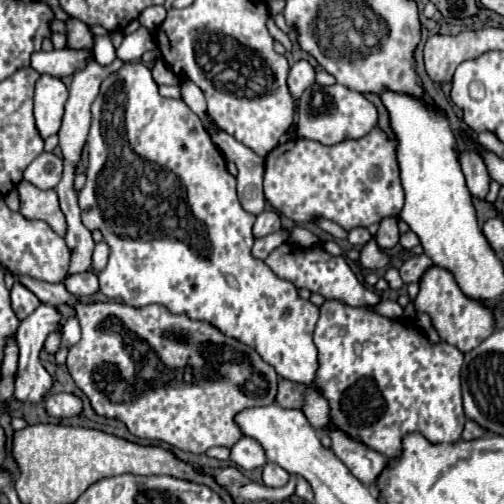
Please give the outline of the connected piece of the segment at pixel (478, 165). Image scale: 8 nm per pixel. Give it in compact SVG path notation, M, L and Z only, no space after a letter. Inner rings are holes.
M462 151L458 155L458 159L460 159L460 167L464 173L468 191L472 193L472 197L484 199L490 189L490 177L488 177L488 171L484 169L482 159L478 155L474 155L472 151Z

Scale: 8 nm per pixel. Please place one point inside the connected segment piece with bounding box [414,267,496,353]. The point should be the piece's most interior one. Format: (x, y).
(463, 322)

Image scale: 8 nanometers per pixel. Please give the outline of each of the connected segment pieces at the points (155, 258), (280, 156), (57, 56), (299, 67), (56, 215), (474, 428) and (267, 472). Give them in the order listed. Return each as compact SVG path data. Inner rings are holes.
M124 63L116 73L112 73L110 77L106 77L102 81L100 93L92 105L92 125L90 125L90 133L88 133L88 169L86 169L86 183L84 187L78 191L78 205L82 209L82 223L90 229L90 231L100 231L104 241L110 245L110 259L106 269L100 273L100 291L110 299L110 301L122 301L126 305L132 307L146 307L146 305L162 305L166 307L170 313L184 313L190 319L198 319L198 321L206 321L210 325L214 325L216 329L220 329L226 337L238 339L244 345L250 345L252 349L256 349L260 353L260 357L264 357L264 361L268 361L276 373L280 377L288 377L290 381L300 381L304 385L312 383L312 377L316 377L316 347L312 341L312 329L316 327L316 317L320 315L318 307L312 305L306 299L298 297L298 289L284 279L278 279L268 265L264 265L264 261L258 261L252 257L250 249L254 243L252 237L252 221L256 221L256 217L248 211L242 209L238 197L236 197L236 179L228 173L226 169L226 159L224 155L216 149L216 145L212 145L212 139L208 137L208 131L204 129L200 117L196 113L192 113L188 109L188 105L184 105L182 99L170 99L170 97L162 97L158 93L158 85L152 79L150 69L140 63Z
M378 125L360 139L346 139L336 145L322 145L318 141L300 137L288 139L266 155L264 197L274 211L282 213L294 223L308 223L324 217L338 223L346 231L354 227L370 227L388 215L400 215L404 207L404 189L400 183L396 147L396 139L390 139Z
M68 49L60 51L36 51L30 55L30 67L38 73L48 73L54 77L72 75L76 65L84 65L84 61L92 57L92 53L68 53Z
M298 61L292 65L290 73L288 73L288 89L290 89L290 95L294 99L294 121L293 124L297 124L299 114L298 114L298 102L300 101L300 95L314 83L314 69L308 61Z
M26 181L18 185L18 191L20 191L20 213L26 219L46 221L60 237L64 237L66 219L64 219L64 213L60 211L56 191L36 189L34 185L28 185Z
M466 421L462 439L464 439L464 441L472 441L472 439L480 439L480 437L484 437L486 433L488 433L488 431L484 431L478 423L474 423L474 421Z
M268 463L264 467L264 475L262 477L264 477L264 485L268 485L268 487L282 487L282 485L288 483L290 473L286 469L280 469L280 465Z

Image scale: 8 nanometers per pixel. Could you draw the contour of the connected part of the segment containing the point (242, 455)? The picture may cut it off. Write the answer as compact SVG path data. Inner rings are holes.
M242 437L238 443L230 447L230 459L242 469L256 469L266 463L260 445L256 445L256 441L248 441L248 437Z

